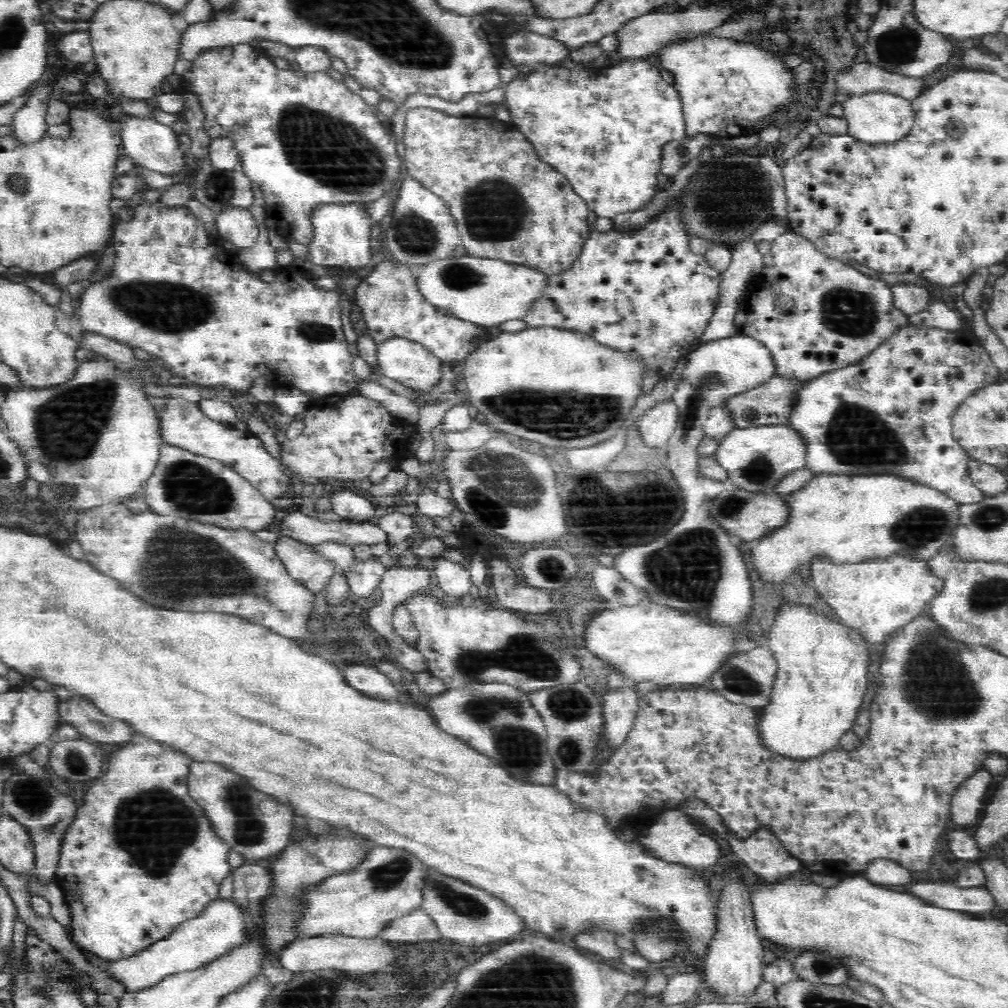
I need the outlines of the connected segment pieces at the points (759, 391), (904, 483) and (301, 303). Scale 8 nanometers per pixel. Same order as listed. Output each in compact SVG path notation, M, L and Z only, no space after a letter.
M776 375L764 385L757 386L748 392L730 397L726 403L734 415L737 428L751 428L751 426L780 425L790 423L794 408L801 401L801 392L808 385L807 381L798 377Z
M822 474L802 490L786 497L793 507L790 522L784 528L774 530L754 546L754 563L763 572L763 578L769 582L780 582L792 576L798 566L809 564L811 556L815 554L829 555L834 561L841 563L853 563L903 552L928 561L944 546L954 543L957 530L962 526L961 502L926 483L895 474Z
M159 200L144 201L132 208L127 221L119 220L113 231L111 244L116 249L116 259L112 274L102 282L88 286L84 291L84 296L80 296L79 310L77 311L81 319L80 329L116 339L118 342L126 342L129 346L141 348L144 352L154 355L157 360L176 368L177 376L184 376L186 384L200 384L199 387L203 389L223 385L238 391L248 390L253 378L264 377L262 368L266 368L268 364L278 364L278 362L284 362L284 364L292 366L292 370L296 372L292 388L296 387L304 392L314 394L318 398L348 395L355 387L357 376L354 374L352 366L354 364L354 350L347 343L343 334L342 314L339 306L341 294L339 290L318 290L314 285L314 280L311 278L304 280L300 276L294 276L292 282L288 278L280 276L272 286L269 286L269 284L262 282L258 276L252 276L239 267L232 269L232 257L226 252L222 252L223 247L218 246L210 238L205 222L187 206L168 206Z

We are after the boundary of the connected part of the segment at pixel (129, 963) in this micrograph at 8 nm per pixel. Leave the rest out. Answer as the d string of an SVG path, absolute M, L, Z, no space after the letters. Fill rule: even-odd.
M216 899L206 907L200 917L178 926L166 940L157 942L136 958L110 962L106 971L114 973L118 979L124 981L128 985L128 991L140 990L160 982L169 974L196 970L205 962L223 955L229 948L243 940L245 926L242 915L234 908L231 900L224 902Z

